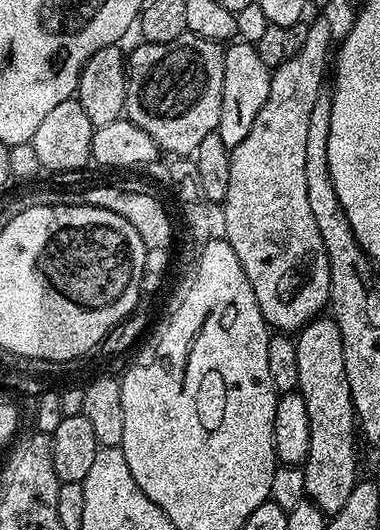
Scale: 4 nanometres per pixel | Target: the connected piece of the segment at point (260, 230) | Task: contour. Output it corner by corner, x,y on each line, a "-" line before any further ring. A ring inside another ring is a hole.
323,17
313,21
302,50
287,58
281,66
272,70
270,96
262,104
262,112
254,119
254,128
242,144
231,147
230,182
222,203
224,209
223,237
234,248
234,256
242,264
254,288
258,308
264,321
276,332
299,332
307,322
321,317
320,310
329,305
331,296
330,260
315,216
310,210
306,192
306,136
309,131
310,112
322,95
324,65
328,62
328,49
334,46
330,26

